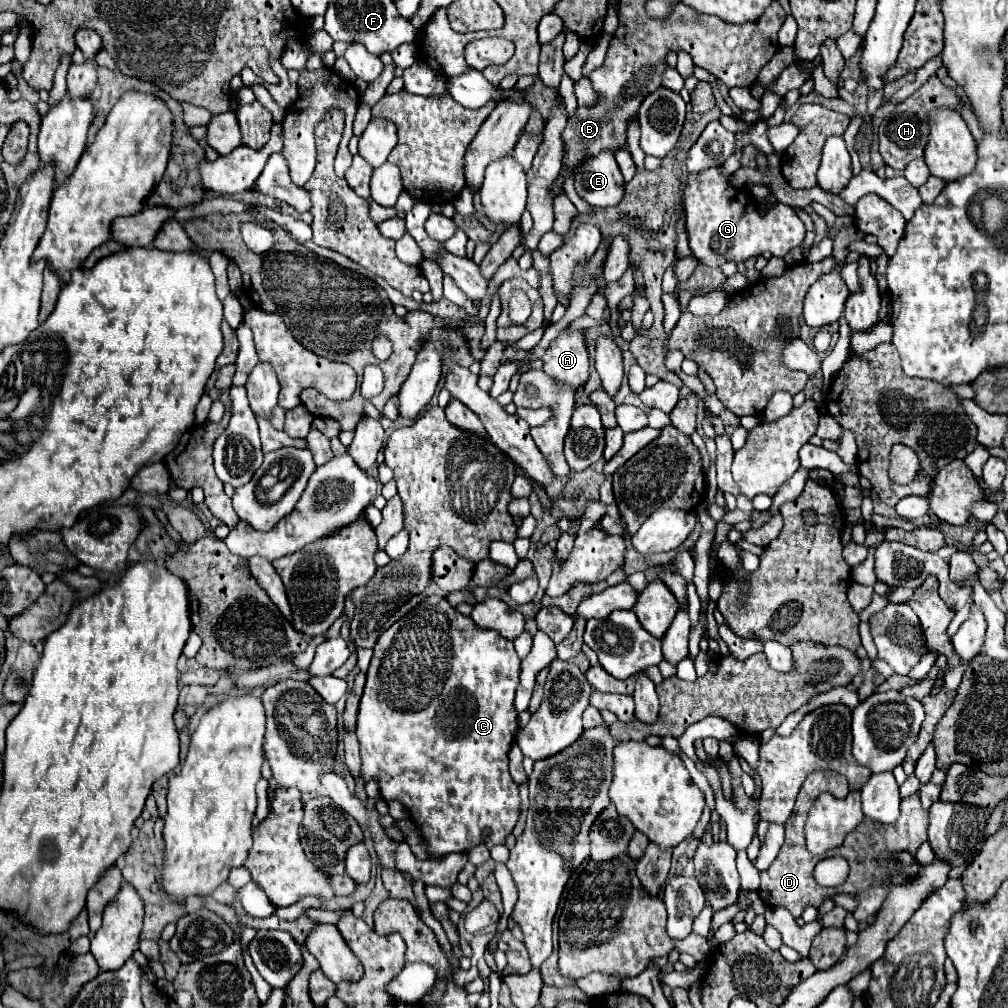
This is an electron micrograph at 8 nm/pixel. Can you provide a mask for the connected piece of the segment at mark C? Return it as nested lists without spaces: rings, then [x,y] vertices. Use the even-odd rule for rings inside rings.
[[[440,596],[424,598],[410,614],[406,614],[404,618],[394,622],[386,632],[382,632],[374,646],[374,656],[368,668],[368,678],[366,678],[364,694],[360,700],[358,724],[356,724],[356,734],[360,740],[360,758],[362,758],[360,774],[364,782],[378,780],[378,790],[380,790],[382,800],[386,802],[398,800],[410,812],[410,818],[418,826],[430,858],[444,858],[452,852],[462,852],[462,854],[470,852],[474,846],[482,844],[484,828],[492,830],[492,834],[484,840],[488,850],[494,848],[496,844],[504,844],[506,836],[512,834],[512,828],[520,816],[518,786],[514,784],[508,772],[508,752],[518,730],[518,712],[514,708],[518,674],[520,674],[520,658],[514,650],[514,644],[510,640],[502,640],[502,636],[498,636],[498,632],[494,630],[478,628],[470,616],[462,616],[446,598],[440,598]]]

